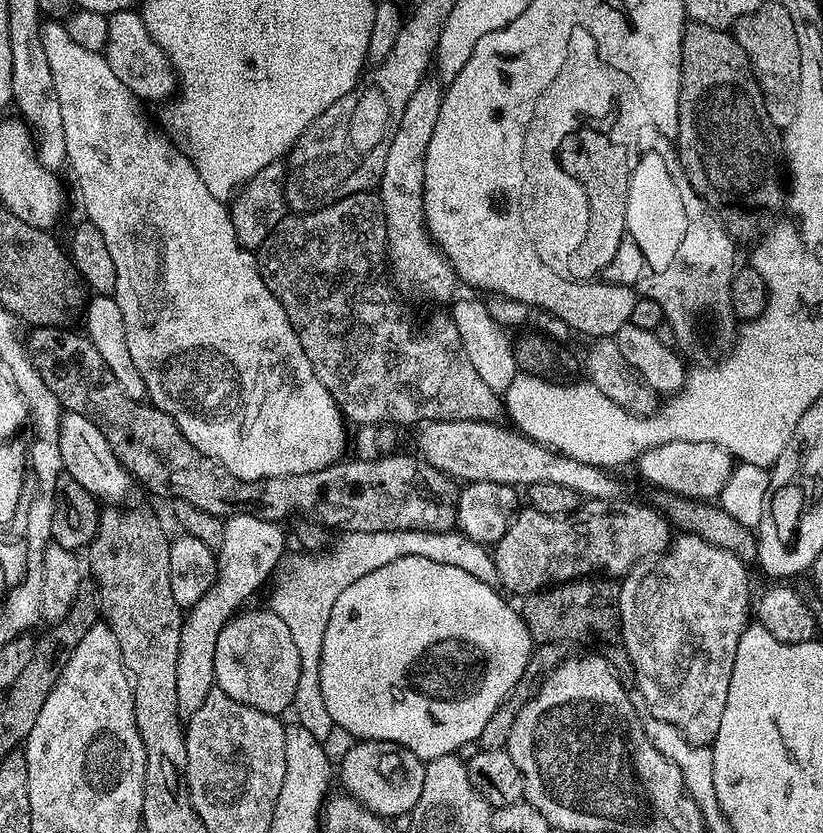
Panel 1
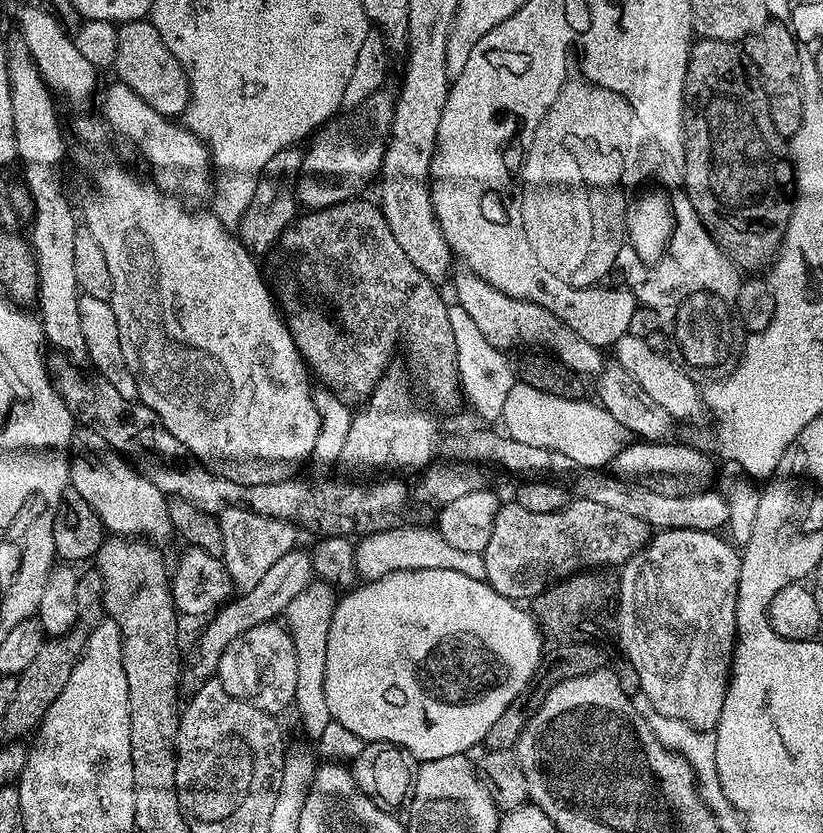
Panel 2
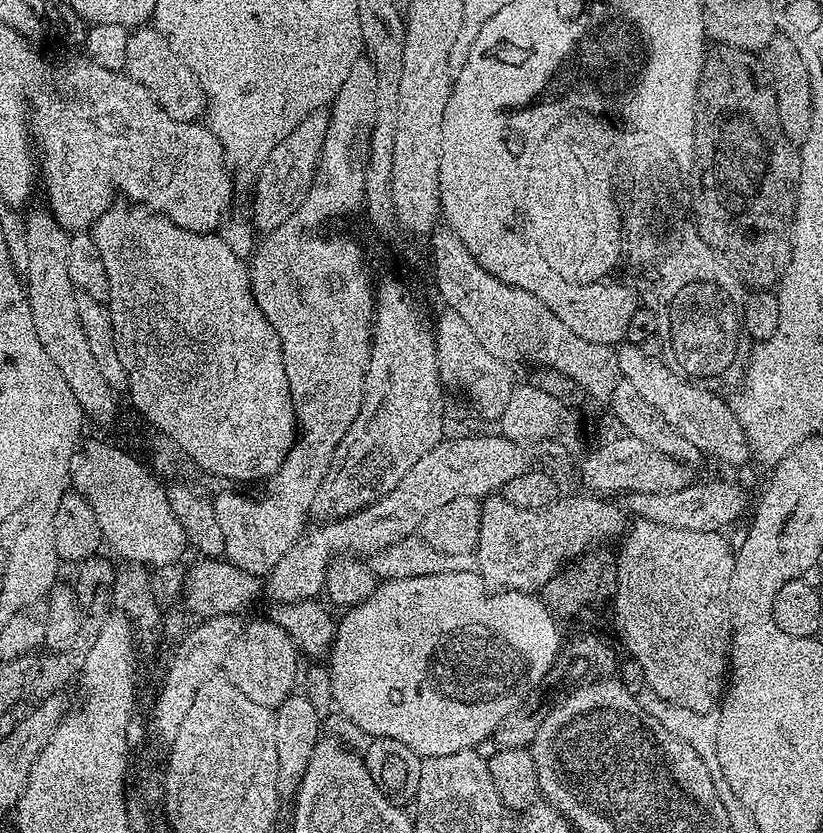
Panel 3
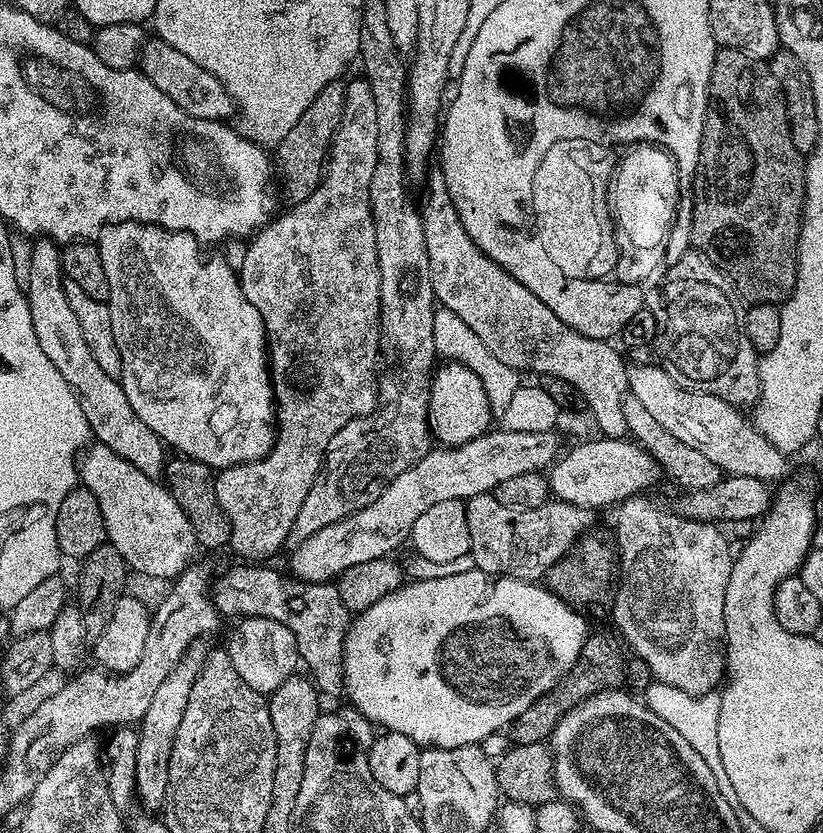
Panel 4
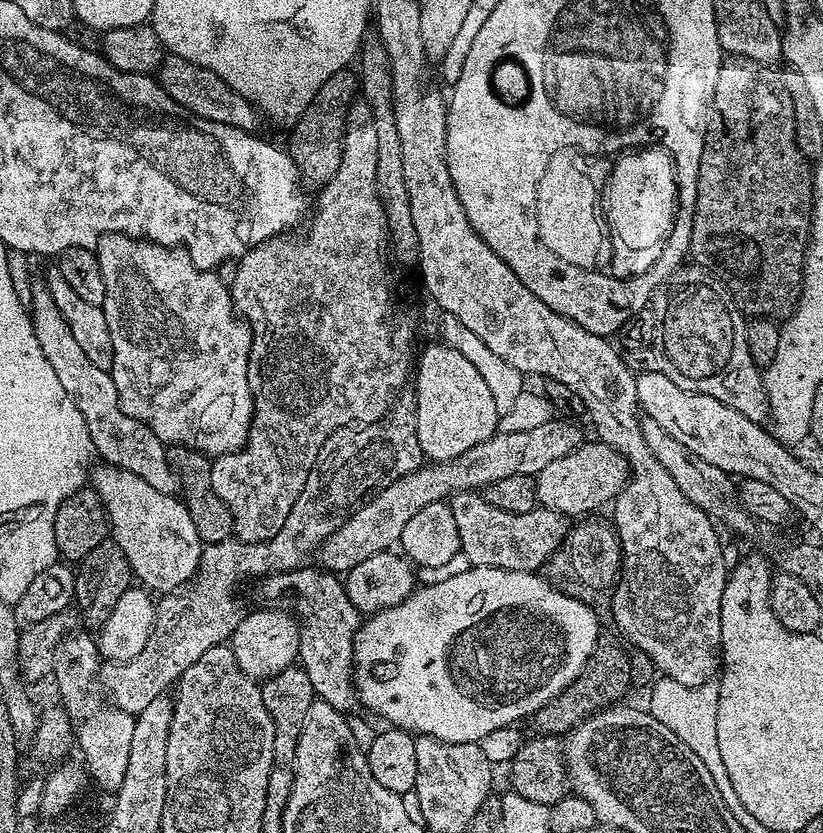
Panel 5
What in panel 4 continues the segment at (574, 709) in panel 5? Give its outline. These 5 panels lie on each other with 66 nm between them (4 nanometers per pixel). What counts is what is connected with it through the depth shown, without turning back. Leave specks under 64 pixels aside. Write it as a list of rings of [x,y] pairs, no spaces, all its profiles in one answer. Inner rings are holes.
[[[593,631],[585,639],[580,651],[580,659],[577,660],[572,671],[567,673],[564,679],[554,685],[549,692],[542,694],[542,698],[530,702],[530,706],[526,706],[526,710],[522,710],[522,714],[518,714],[518,718],[508,725],[506,736],[513,745],[544,744],[551,737],[553,730],[556,728],[556,723],[575,704],[582,702],[588,696],[594,695],[595,692],[616,690],[623,685],[620,683],[624,680],[625,649],[622,647],[621,641],[611,631],[609,631],[610,633],[595,632]]]

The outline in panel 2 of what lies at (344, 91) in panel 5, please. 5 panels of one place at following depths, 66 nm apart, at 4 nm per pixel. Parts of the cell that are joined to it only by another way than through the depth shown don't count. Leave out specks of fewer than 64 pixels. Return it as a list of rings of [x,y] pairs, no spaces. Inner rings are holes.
[[[293,146],[282,150],[270,162],[266,162],[264,175],[258,181],[258,190],[254,190],[254,198],[250,206],[246,206],[246,214],[242,214],[238,225],[238,239],[253,256],[263,257],[263,252],[268,252],[272,247],[277,247],[278,241],[283,237],[284,231],[288,228],[293,220],[297,219],[298,197],[296,194],[296,182],[304,166],[304,152],[299,147]]]

